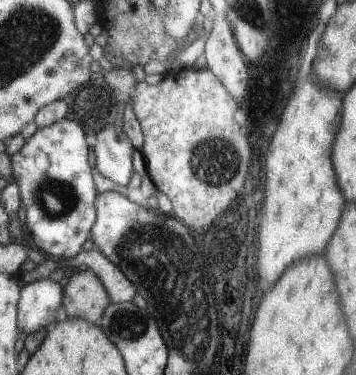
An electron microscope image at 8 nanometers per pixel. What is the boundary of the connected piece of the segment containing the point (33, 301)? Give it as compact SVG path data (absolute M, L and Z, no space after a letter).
M50 278L24 285L19 303L19 328L30 335L54 322L58 308L63 303L63 295L60 282Z

